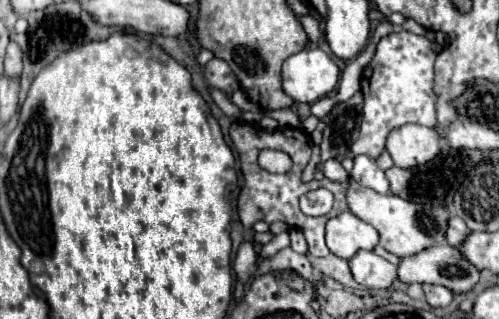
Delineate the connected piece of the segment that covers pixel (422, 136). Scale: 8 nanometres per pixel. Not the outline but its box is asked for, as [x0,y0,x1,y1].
[386,124,438,168]

